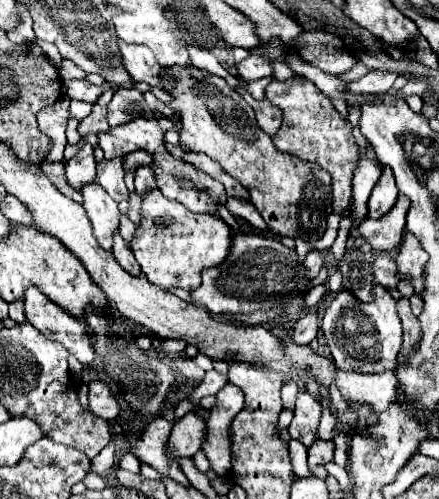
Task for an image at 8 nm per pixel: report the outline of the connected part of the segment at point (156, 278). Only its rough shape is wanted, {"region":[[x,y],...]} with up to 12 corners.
{"region":[[159,188],[129,248],[149,282],[197,288],[231,228]]}

